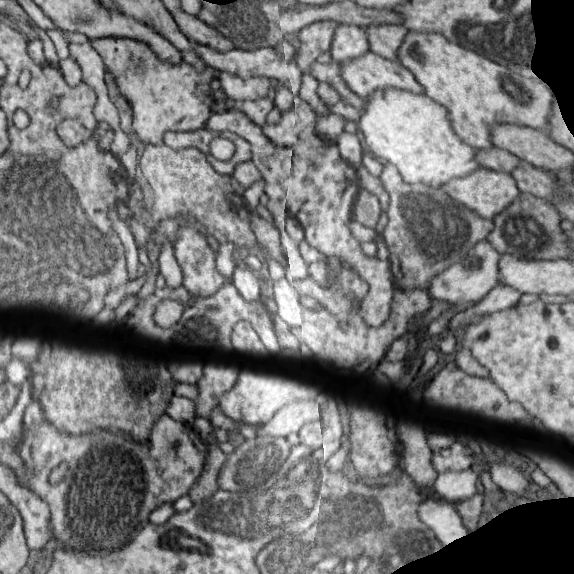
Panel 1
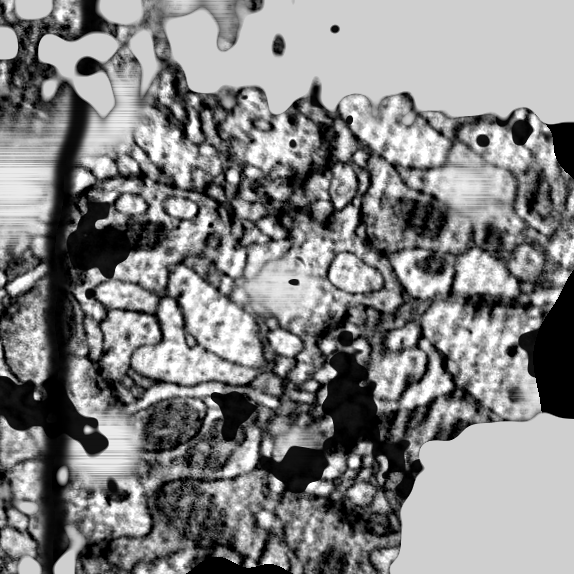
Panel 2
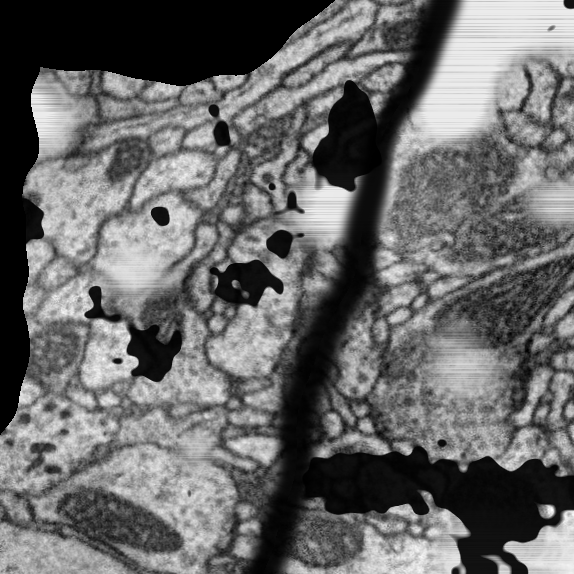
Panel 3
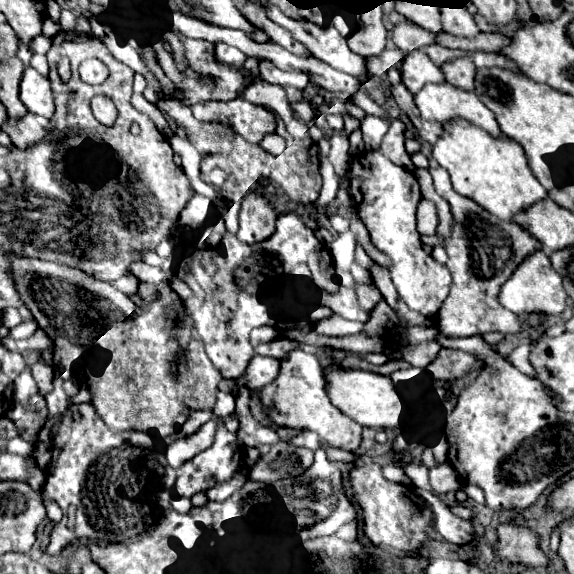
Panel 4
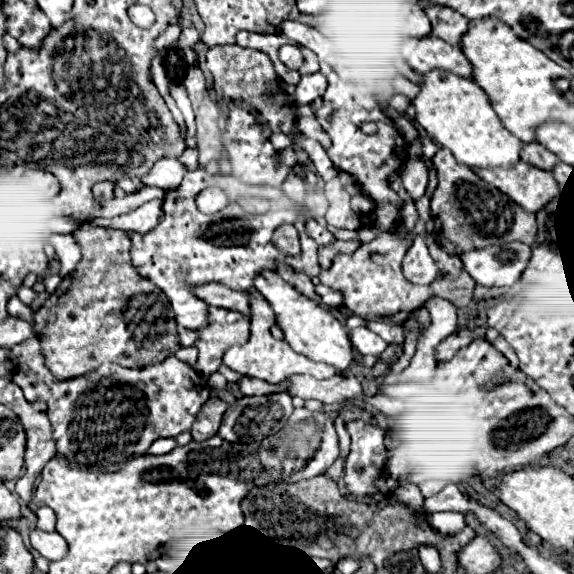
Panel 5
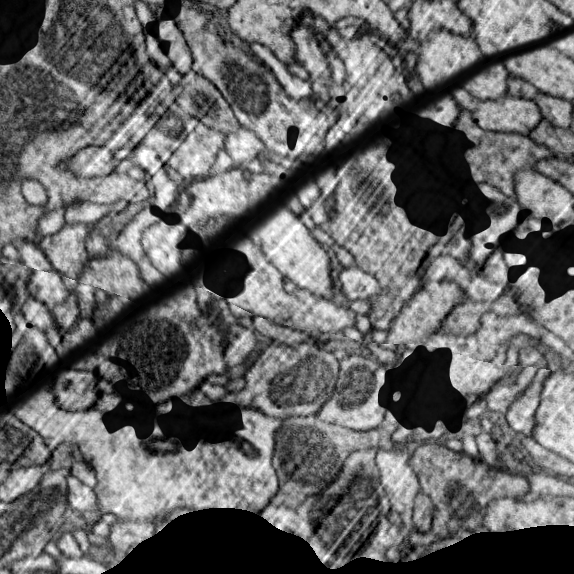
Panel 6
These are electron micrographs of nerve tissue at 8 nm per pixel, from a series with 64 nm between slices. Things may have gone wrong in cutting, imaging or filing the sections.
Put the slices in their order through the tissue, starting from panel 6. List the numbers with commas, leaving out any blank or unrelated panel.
6, 2, 5, 1, 4, 3

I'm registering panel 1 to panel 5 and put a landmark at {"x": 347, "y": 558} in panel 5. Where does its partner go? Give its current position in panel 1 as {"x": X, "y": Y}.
{"x": 363, "y": 546}

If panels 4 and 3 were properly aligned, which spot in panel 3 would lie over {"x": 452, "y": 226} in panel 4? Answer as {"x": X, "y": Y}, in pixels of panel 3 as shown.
{"x": 198, "y": 290}

